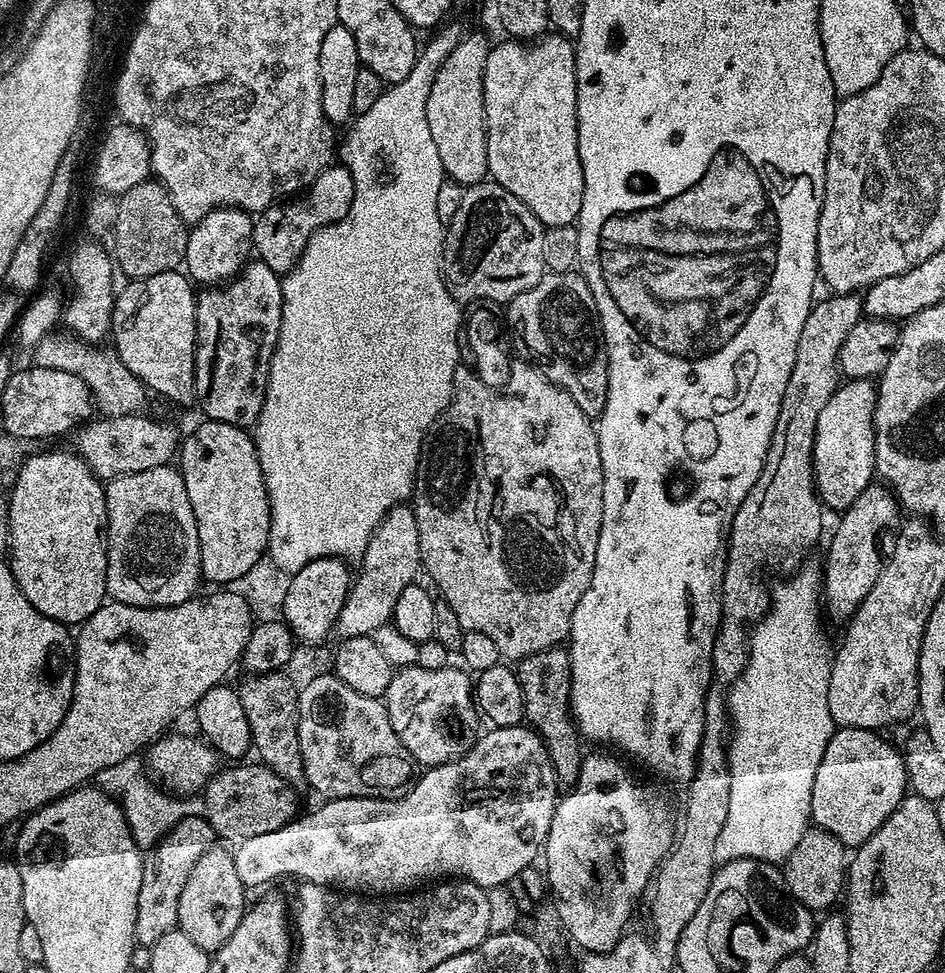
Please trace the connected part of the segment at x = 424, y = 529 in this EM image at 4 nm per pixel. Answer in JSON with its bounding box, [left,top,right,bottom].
[410,366,602,662]

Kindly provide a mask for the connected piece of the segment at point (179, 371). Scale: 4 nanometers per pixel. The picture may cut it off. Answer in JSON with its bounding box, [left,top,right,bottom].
[110,271,196,404]

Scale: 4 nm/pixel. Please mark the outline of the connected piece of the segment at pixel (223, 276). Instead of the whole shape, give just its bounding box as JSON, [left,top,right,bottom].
[183,208,253,286]

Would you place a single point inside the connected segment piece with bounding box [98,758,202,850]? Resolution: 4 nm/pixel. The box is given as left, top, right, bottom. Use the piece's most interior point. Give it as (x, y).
(150, 814)

